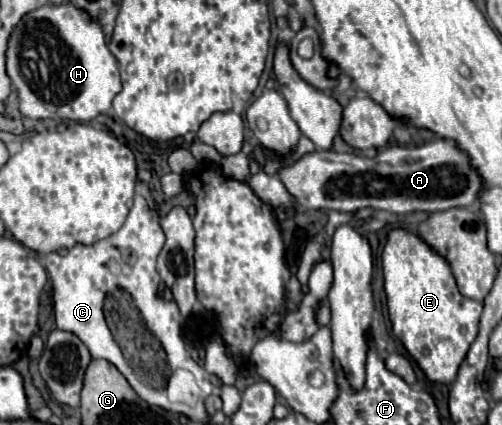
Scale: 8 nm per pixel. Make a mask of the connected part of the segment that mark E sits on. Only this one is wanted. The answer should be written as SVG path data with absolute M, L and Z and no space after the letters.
M408 229L388 233L382 249L382 273L392 331L430 381L452 383L478 335L482 303L460 295L448 261Z

